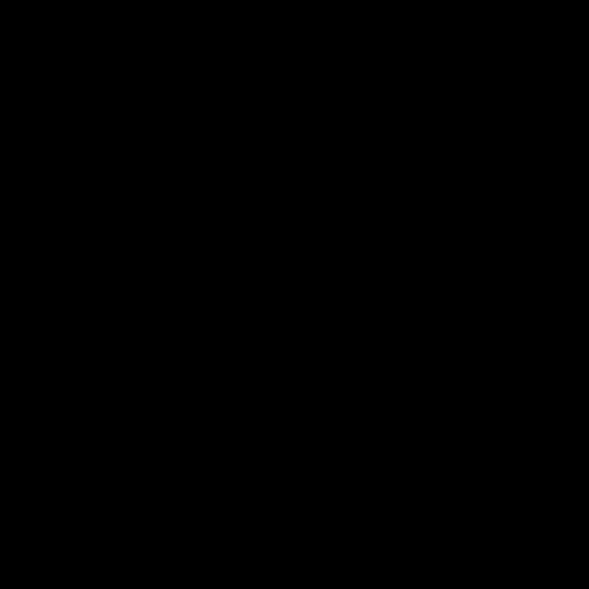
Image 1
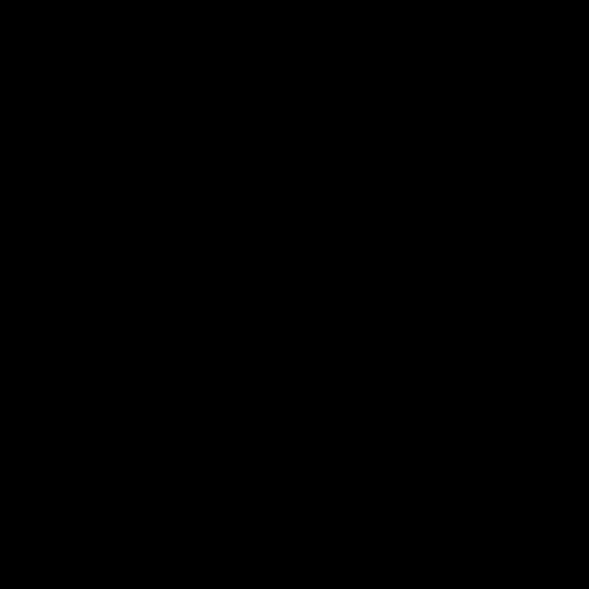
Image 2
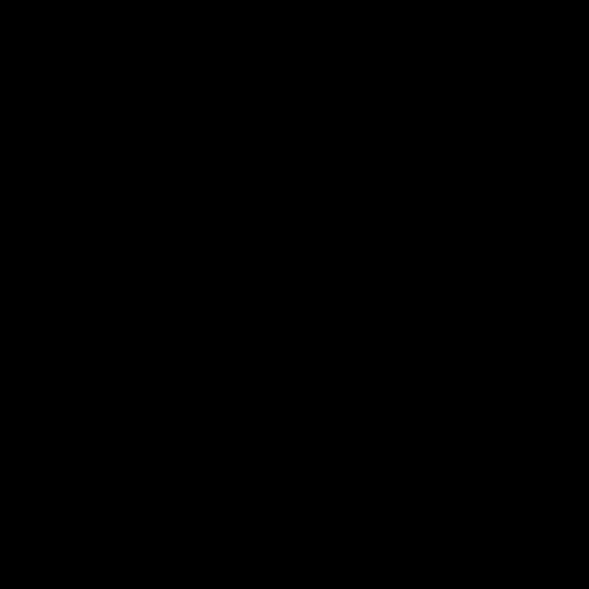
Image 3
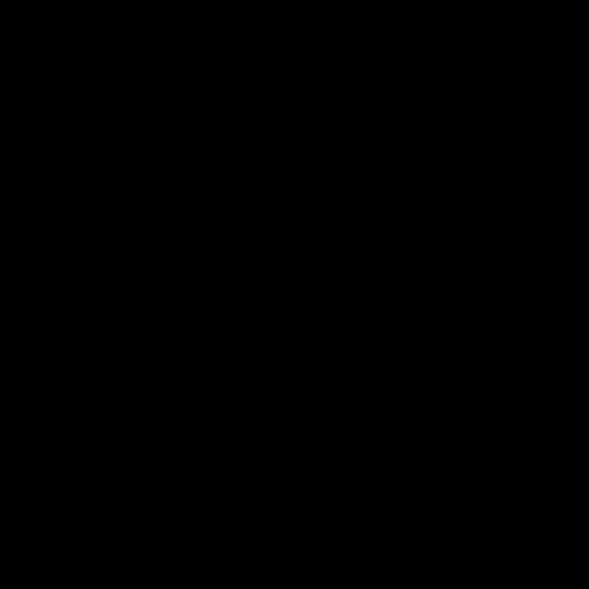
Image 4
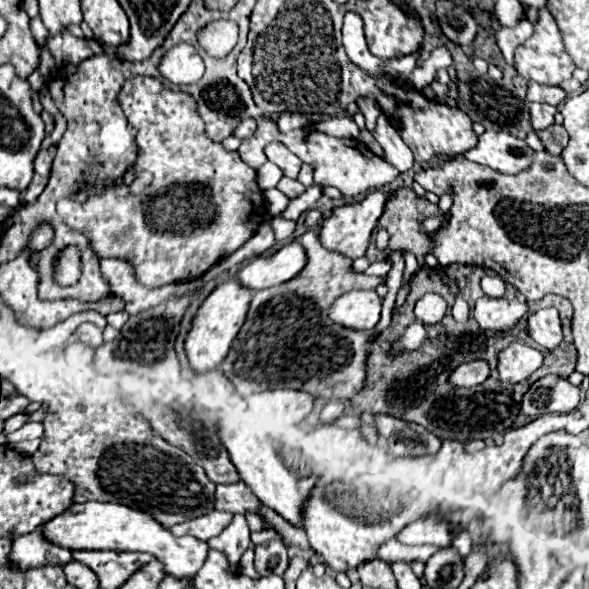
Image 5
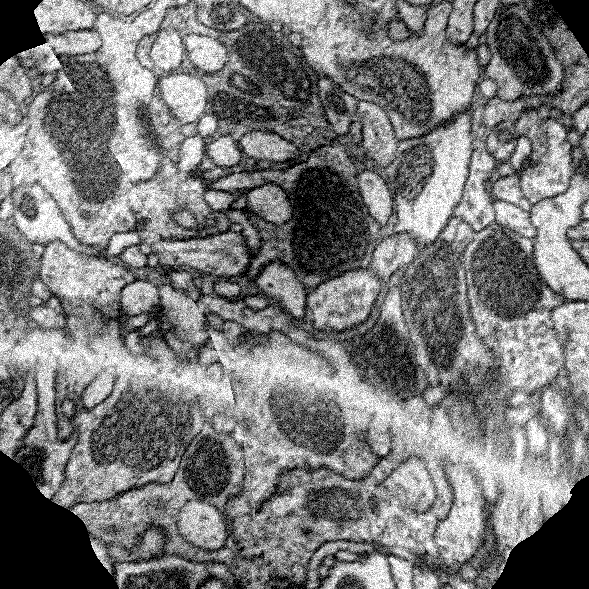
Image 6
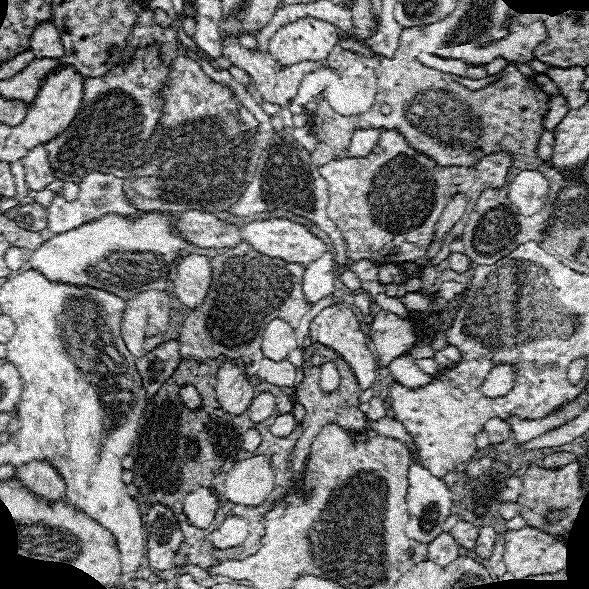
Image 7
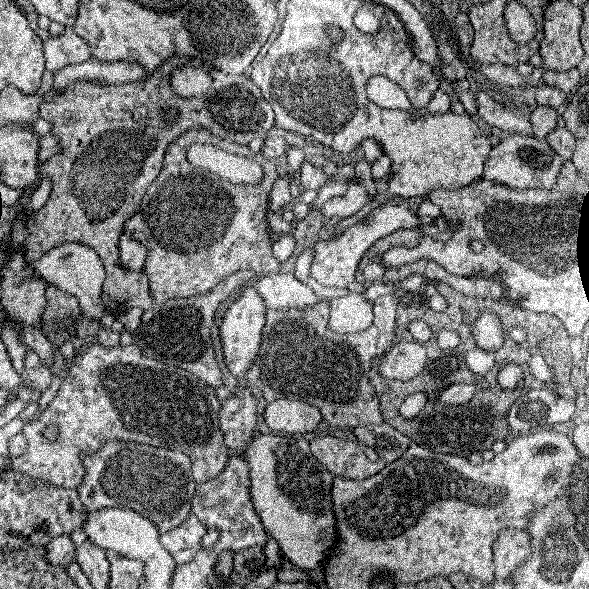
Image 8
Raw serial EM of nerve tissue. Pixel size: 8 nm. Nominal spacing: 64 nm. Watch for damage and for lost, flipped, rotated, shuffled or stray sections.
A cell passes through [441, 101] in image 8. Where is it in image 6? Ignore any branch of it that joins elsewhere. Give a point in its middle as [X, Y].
[43, 315]

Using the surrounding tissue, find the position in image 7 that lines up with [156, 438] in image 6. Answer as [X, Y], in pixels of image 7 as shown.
[521, 285]

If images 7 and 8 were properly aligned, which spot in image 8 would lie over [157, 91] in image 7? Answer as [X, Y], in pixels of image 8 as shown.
[91, 438]

